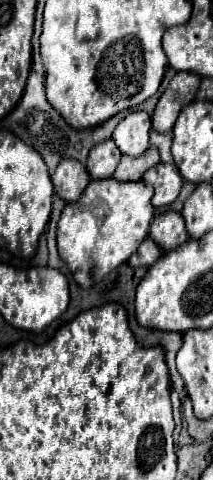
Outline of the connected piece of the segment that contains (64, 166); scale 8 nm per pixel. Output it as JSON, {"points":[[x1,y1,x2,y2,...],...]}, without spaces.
{"points":[[62,159,52,175,52,183,54,183,54,191,58,197,62,197,64,201,72,203,80,197,80,193,86,189,86,185,90,183,90,175,86,171,86,167,76,161,76,159]]}

